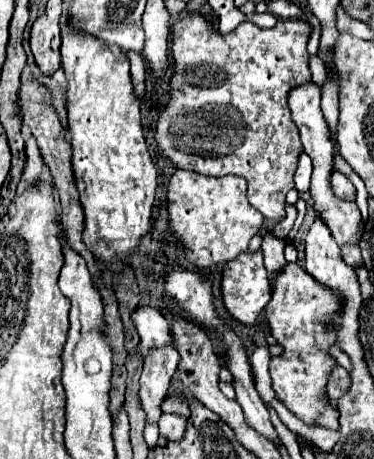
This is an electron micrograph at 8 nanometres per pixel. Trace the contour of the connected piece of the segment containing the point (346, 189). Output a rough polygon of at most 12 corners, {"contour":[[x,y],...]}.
{"contour":[[340,171],[332,173],[334,195],[356,199],[354,185]]}

